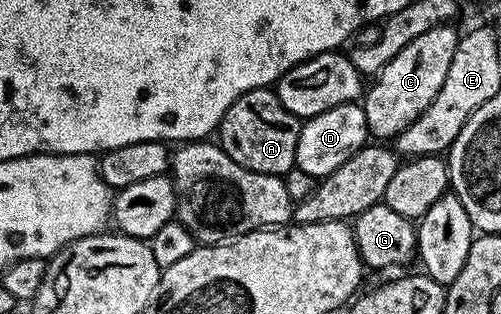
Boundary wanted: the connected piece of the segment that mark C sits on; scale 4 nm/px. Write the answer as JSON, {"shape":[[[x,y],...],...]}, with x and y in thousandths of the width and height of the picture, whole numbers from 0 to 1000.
{"shape":[[[902,80],[868,86],[842,105],[842,118],[826,118],[826,131],[749,242],[745,264],[750,268],[737,290],[733,280],[723,315],[735,424],[745,446],[788,446],[850,350],[858,322],[874,309],[874,283],[882,283],[882,258],[890,258],[890,220],[898,220],[898,194],[906,194],[906,156],[914,156],[920,118],[920,102],[906,89]]]}

